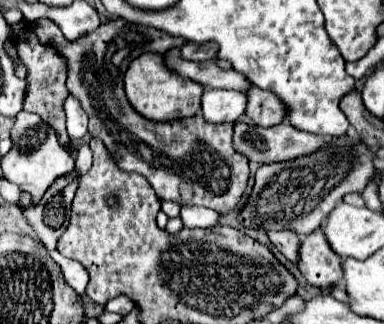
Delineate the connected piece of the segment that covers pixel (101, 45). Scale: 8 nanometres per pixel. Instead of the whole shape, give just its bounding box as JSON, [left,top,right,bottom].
[33,19,249,213]

